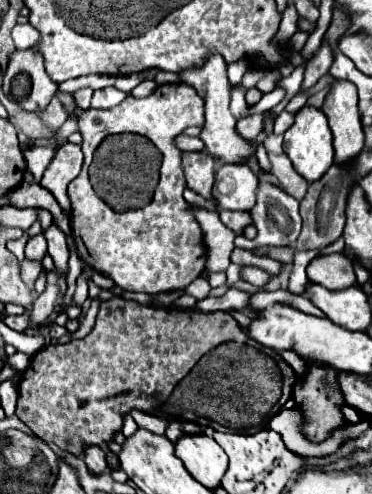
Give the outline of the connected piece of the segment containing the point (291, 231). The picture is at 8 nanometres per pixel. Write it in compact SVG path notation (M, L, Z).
M260 183L258 191L256 191L256 205L250 211L252 221L258 227L258 237L250 240L243 235L237 235L234 239L235 247L256 249L256 247L262 247L262 245L274 245L274 247L292 245L296 241L298 233L300 233L300 227L302 227L302 219L300 219L298 207L300 207L300 201L294 199L292 195L288 195L278 185L274 185L274 183Z

